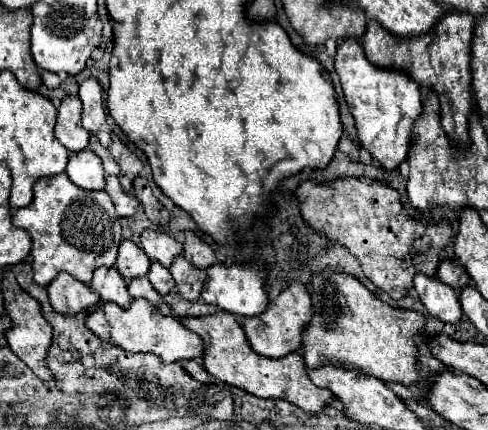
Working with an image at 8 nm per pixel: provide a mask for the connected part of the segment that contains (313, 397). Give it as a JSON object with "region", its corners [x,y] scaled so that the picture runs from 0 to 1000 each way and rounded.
{"region":[[[449,723],[445,733],[420,733],[420,737],[391,737],[391,742],[367,742],[383,765],[391,765],[395,774],[404,774],[412,784],[412,793],[420,798],[420,821],[416,821],[416,858],[445,877],[449,886],[465,891],[465,895],[482,895],[494,900],[498,909],[523,919],[523,923],[564,923],[564,928],[584,928],[592,937],[605,937],[609,947],[617,947],[621,956],[645,960],[658,956],[670,933],[682,928],[678,909],[645,900],[637,891],[637,881],[629,877],[625,863],[625,840],[613,821],[592,821],[576,835],[551,835],[551,830],[535,830],[527,826],[514,807],[510,793],[498,774],[498,765],[490,760],[490,747],[482,733]]]}

